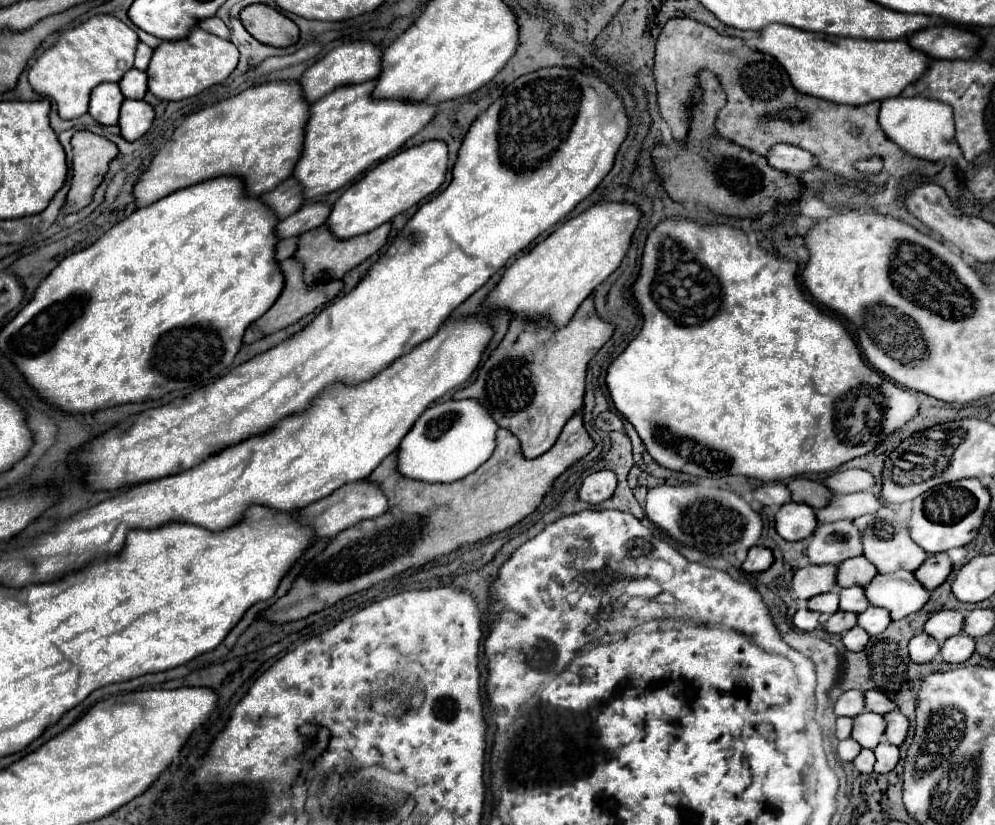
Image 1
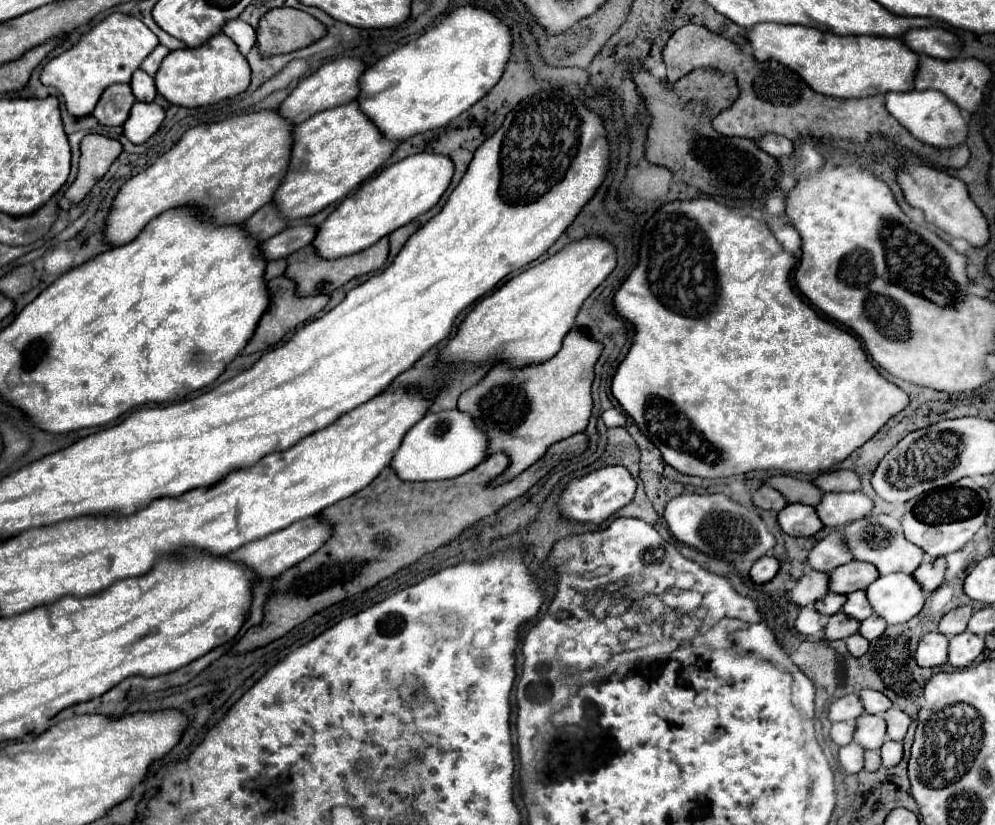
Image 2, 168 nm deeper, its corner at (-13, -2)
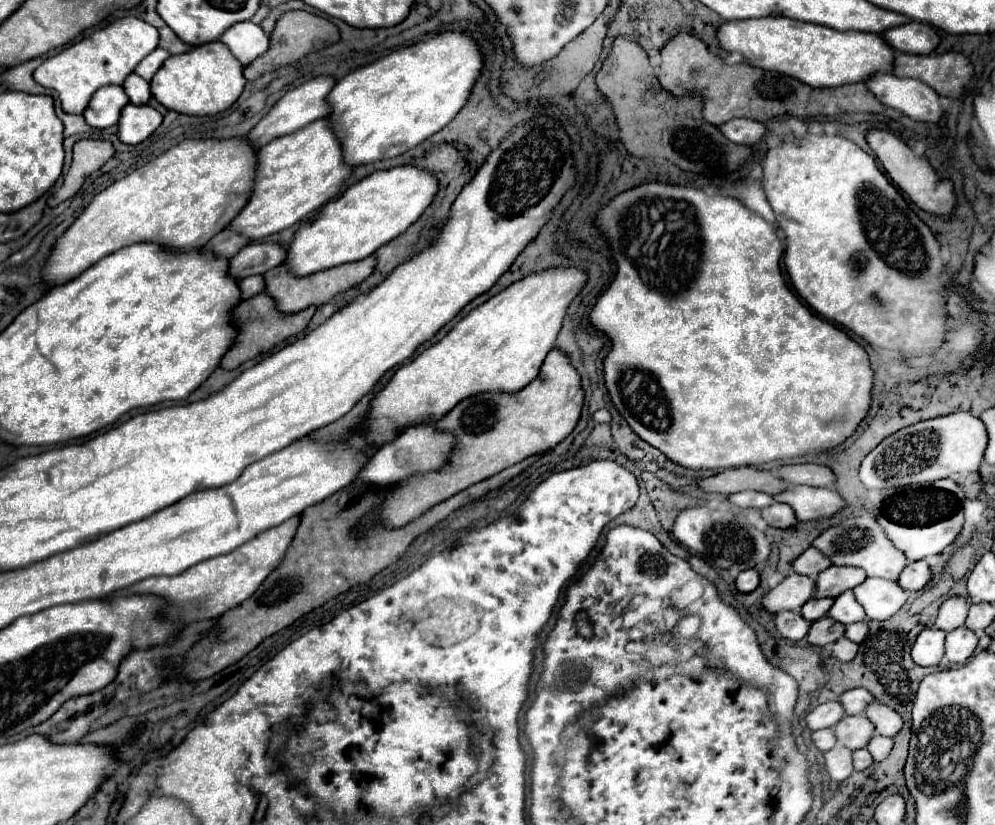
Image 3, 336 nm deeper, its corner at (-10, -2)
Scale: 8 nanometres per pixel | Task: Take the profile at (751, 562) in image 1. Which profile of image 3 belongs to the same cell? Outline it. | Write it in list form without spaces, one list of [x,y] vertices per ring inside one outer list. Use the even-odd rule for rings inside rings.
[[[746,569],[746,571],[742,571],[742,573],[738,575],[738,579],[736,579],[736,587],[738,587],[738,591],[742,591],[742,593],[750,593],[750,591],[754,591],[758,585],[760,585],[760,571],[758,571],[758,569]]]

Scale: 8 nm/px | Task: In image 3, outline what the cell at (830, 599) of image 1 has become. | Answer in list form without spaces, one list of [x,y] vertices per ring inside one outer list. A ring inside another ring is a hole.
[[[810,599],[810,601],[802,607],[802,615],[804,615],[808,621],[818,621],[818,619],[822,619],[822,617],[828,615],[832,603],[834,603],[834,599]]]

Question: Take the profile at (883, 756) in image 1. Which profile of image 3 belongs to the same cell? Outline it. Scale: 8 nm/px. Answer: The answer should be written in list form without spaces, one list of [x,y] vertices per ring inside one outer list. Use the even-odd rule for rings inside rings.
[[[876,735],[876,737],[872,737],[872,741],[868,743],[868,747],[866,747],[866,749],[872,753],[874,761],[876,761],[876,763],[880,763],[880,761],[884,761],[884,759],[890,755],[892,745],[894,745],[894,739]]]

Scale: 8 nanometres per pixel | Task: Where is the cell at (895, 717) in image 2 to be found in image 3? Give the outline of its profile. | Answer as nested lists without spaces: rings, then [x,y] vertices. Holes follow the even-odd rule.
[[[878,701],[868,705],[864,715],[868,719],[872,719],[872,723],[876,725],[876,733],[884,735],[884,737],[894,737],[904,727],[902,717],[894,709],[890,709],[888,705],[878,703]]]

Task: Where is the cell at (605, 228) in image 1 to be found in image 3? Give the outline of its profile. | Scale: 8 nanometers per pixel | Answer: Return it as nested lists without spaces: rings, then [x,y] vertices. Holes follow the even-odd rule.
[[[556,267],[534,271],[512,283],[498,295],[472,309],[436,345],[428,347],[410,363],[404,363],[388,385],[374,397],[368,413],[368,433],[350,437],[352,445],[384,445],[398,429],[444,417],[458,401],[484,393],[516,393],[536,379],[548,351],[554,347],[568,305],[584,289],[586,271],[578,267]]]

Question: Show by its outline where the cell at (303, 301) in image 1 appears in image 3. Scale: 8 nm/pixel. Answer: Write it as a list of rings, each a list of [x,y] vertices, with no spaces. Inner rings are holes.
[[[260,293],[260,295],[254,295],[252,299],[246,299],[242,301],[236,311],[234,311],[234,323],[236,323],[236,329],[238,329],[238,339],[236,343],[228,349],[228,353],[222,357],[222,367],[224,369],[234,369],[238,367],[240,363],[248,361],[248,359],[254,359],[256,355],[260,353],[266,353],[270,349],[274,349],[278,343],[282,343],[284,339],[304,331],[308,327],[308,321],[312,319],[316,307],[308,307],[308,309],[302,309],[298,313],[280,313],[276,309],[276,301],[268,295],[268,293]]]

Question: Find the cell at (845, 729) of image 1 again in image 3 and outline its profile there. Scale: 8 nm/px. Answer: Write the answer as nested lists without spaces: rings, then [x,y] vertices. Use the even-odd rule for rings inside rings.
[[[818,729],[812,733],[812,741],[820,751],[826,753],[828,749],[832,749],[836,745],[836,735],[832,729]]]

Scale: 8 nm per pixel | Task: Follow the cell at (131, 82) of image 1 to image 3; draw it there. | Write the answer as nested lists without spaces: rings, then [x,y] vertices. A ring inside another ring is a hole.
[[[130,73],[124,81],[124,91],[130,99],[130,103],[138,103],[138,105],[146,105],[148,99],[152,97],[150,95],[150,83],[144,81],[140,75],[136,73]]]

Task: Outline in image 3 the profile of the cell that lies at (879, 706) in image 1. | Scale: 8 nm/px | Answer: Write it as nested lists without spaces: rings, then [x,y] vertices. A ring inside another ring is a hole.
[[[860,687],[860,689],[846,691],[838,701],[844,705],[846,715],[858,715],[858,713],[864,713],[864,709],[874,701],[874,697]]]

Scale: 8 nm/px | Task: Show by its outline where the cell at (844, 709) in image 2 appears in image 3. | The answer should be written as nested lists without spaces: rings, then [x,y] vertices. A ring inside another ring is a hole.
[[[828,701],[828,703],[822,703],[818,705],[808,717],[806,717],[806,723],[812,731],[816,729],[824,729],[824,727],[834,727],[836,723],[840,723],[840,719],[846,715],[844,707],[840,701]]]

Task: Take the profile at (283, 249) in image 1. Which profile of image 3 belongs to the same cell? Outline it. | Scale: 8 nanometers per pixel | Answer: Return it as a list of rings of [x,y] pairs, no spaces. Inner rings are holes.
[[[252,275],[248,279],[242,279],[240,281],[240,291],[242,291],[242,299],[258,295],[260,291],[264,291],[264,277],[262,275]]]

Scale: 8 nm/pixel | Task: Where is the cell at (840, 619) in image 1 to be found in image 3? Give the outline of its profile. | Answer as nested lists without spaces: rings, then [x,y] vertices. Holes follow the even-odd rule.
[[[824,617],[820,621],[812,623],[812,631],[808,631],[808,641],[810,645],[818,645],[818,647],[826,647],[834,641],[838,641],[844,635],[844,625],[834,621],[832,617]]]

